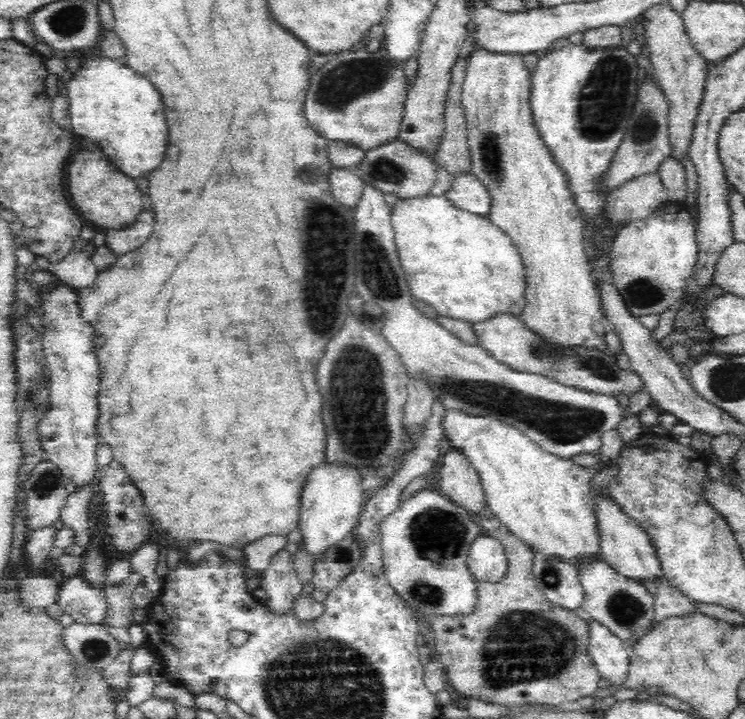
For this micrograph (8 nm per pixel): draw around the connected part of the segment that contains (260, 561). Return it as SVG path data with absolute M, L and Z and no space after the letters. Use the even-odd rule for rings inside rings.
M268 534L244 545L247 566L254 571L263 572L270 564L270 558L288 544L288 534Z

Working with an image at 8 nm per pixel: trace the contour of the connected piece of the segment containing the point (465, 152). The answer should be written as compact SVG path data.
M459 59L452 68L445 112L446 132L436 157L436 163L449 173L464 173L470 170L471 164L470 149L466 143L465 110L461 100L467 62L467 59Z

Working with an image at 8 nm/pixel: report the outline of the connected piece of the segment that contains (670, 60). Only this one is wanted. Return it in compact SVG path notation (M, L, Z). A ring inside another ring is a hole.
M660 3L651 6L643 16L646 16L646 39L649 53L647 66L654 70L654 75L664 93L670 97L670 114L667 125L668 141L670 141L670 158L679 164L690 159L689 152L697 116L705 94L705 78L708 63L698 55L690 38L685 34L683 18L679 13Z

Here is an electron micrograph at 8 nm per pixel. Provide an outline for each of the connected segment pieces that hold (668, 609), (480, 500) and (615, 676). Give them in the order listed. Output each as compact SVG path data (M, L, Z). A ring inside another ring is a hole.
M660 578L656 582L658 588L654 597L654 612L656 622L669 616L695 615L698 612L696 601L688 598L678 588L671 586L666 578Z
M457 446L443 453L439 468L441 488L455 506L476 514L485 506L481 477L470 457Z
M589 622L589 654L600 679L620 686L629 675L630 649L602 624Z

